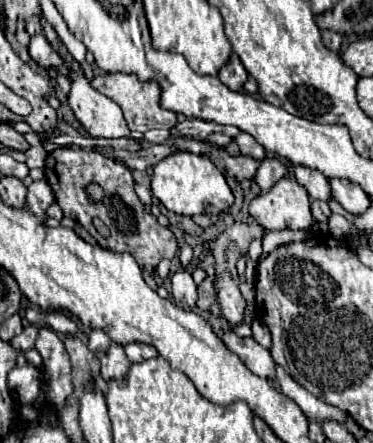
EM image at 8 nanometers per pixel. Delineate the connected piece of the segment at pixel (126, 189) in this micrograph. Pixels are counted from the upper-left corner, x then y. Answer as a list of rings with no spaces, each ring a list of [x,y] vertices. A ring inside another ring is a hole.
[[[57,148],[51,154],[47,154],[45,160],[45,178],[53,188],[55,200],[61,206],[63,214],[67,218],[73,218],[79,222],[91,236],[93,236],[93,224],[91,220],[99,216],[105,226],[111,230],[111,236],[107,240],[107,250],[111,252],[129,252],[139,266],[147,268],[149,272],[159,264],[161,258],[173,258],[177,254],[177,240],[169,228],[159,226],[157,218],[145,210],[137,194],[133,192],[133,176],[129,168],[117,160],[109,160],[101,156],[97,150],[71,150],[71,148]],[[97,182],[105,190],[103,204],[93,204],[87,194],[85,186]]]

